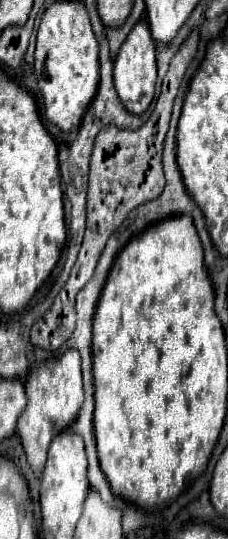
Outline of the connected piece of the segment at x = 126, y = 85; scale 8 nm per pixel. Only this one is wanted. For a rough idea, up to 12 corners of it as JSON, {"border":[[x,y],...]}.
{"border":[[142,17],[114,59],[124,107],[154,99],[156,43]]}

